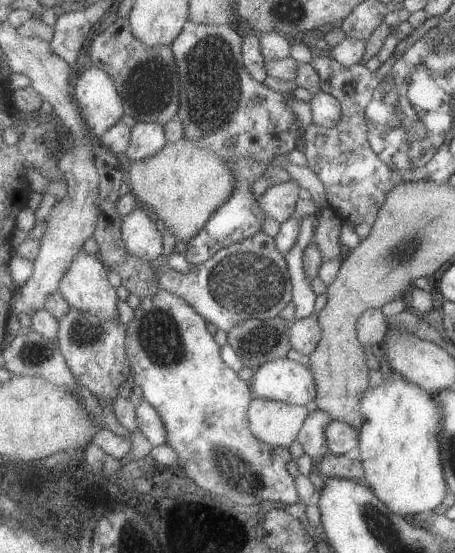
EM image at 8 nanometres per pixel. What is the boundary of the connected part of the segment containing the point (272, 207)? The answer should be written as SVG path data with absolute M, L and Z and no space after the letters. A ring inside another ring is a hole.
M291 178L286 183L273 186L272 191L266 191L259 200L260 207L266 215L276 220L281 225L287 222L295 212L299 202L300 182Z

